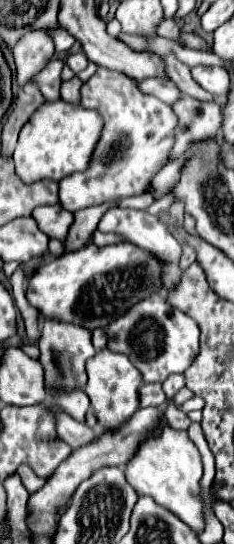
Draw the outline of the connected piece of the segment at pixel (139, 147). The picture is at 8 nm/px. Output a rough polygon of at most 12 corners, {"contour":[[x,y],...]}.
{"contour":[[105,67],[79,105],[105,127],[61,207],[145,193],[171,151],[175,113]]}

